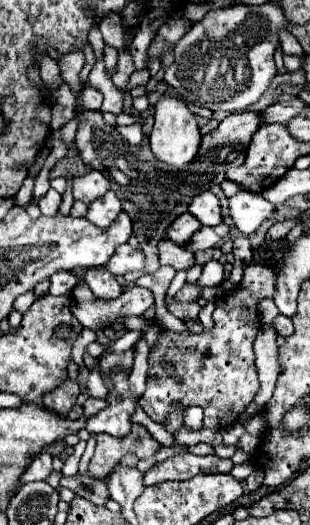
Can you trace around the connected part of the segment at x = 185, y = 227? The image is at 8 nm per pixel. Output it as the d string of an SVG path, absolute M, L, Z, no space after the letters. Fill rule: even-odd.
M185 212L185 214L181 214L181 216L177 216L177 218L173 220L173 226L169 226L167 238L173 240L175 244L183 246L199 228L201 228L201 222L199 222L197 218L193 218L191 214Z

